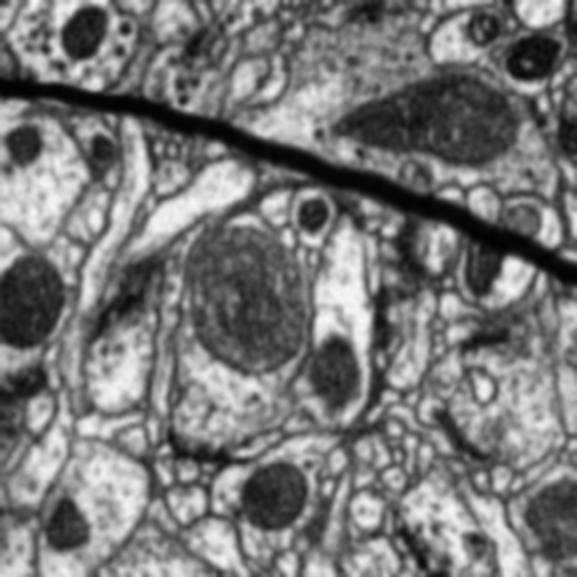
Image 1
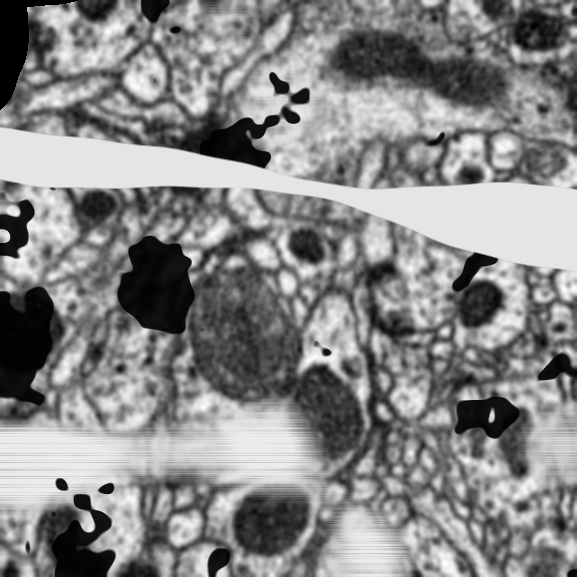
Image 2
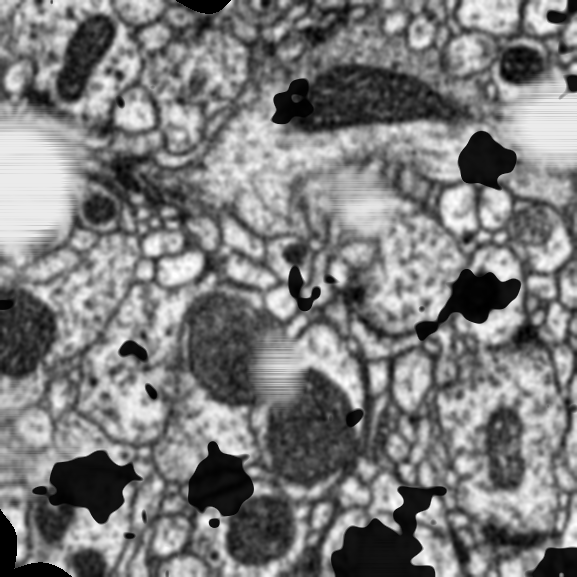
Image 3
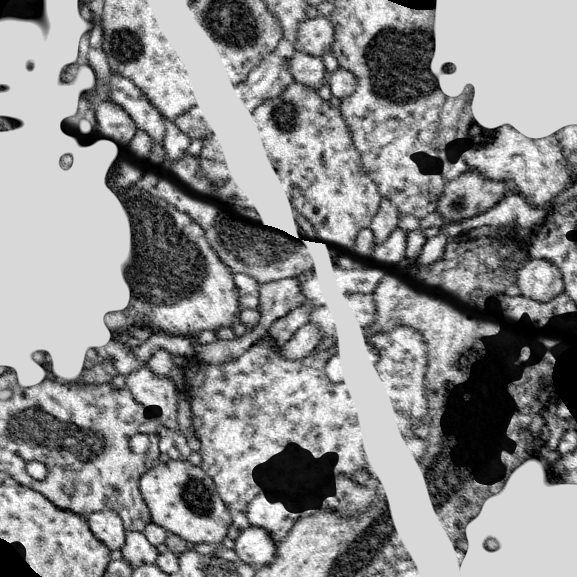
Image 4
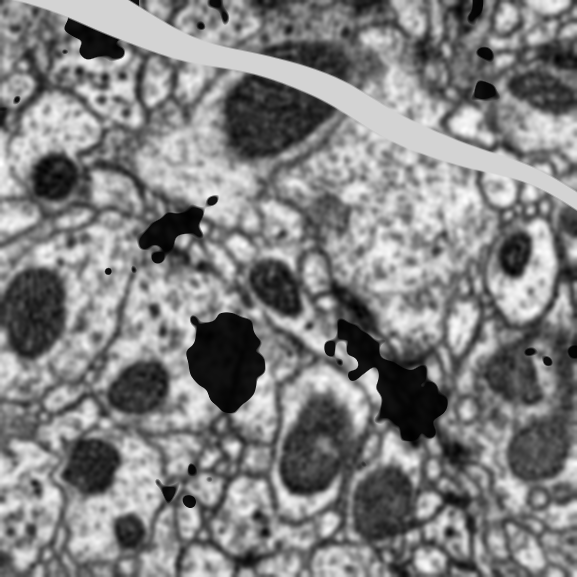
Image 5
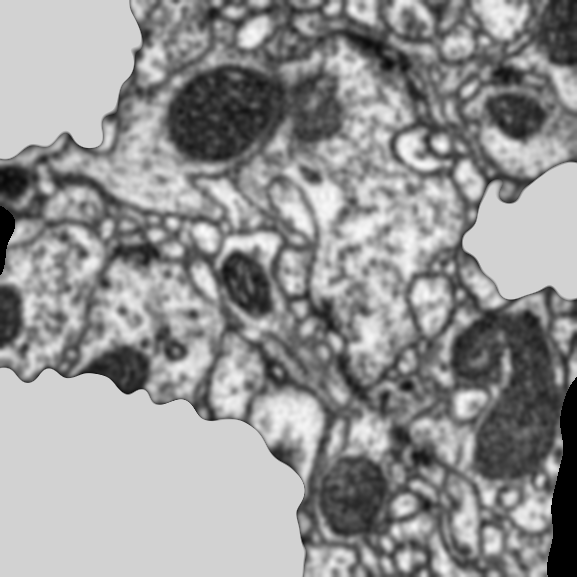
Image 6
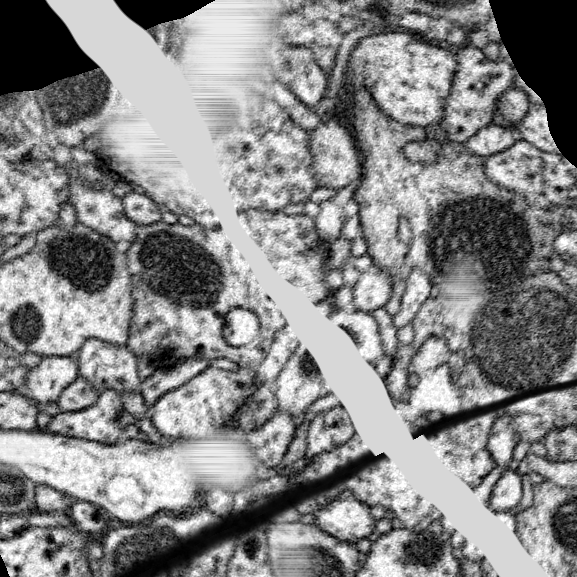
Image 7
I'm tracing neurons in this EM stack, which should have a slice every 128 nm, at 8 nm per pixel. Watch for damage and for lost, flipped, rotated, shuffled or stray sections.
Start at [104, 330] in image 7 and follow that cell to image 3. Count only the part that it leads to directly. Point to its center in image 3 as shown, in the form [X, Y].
[82, 518]

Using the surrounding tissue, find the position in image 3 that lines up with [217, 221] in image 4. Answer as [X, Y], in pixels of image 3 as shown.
[244, 393]

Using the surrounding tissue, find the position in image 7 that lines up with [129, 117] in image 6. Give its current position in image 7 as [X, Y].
[447, 170]

